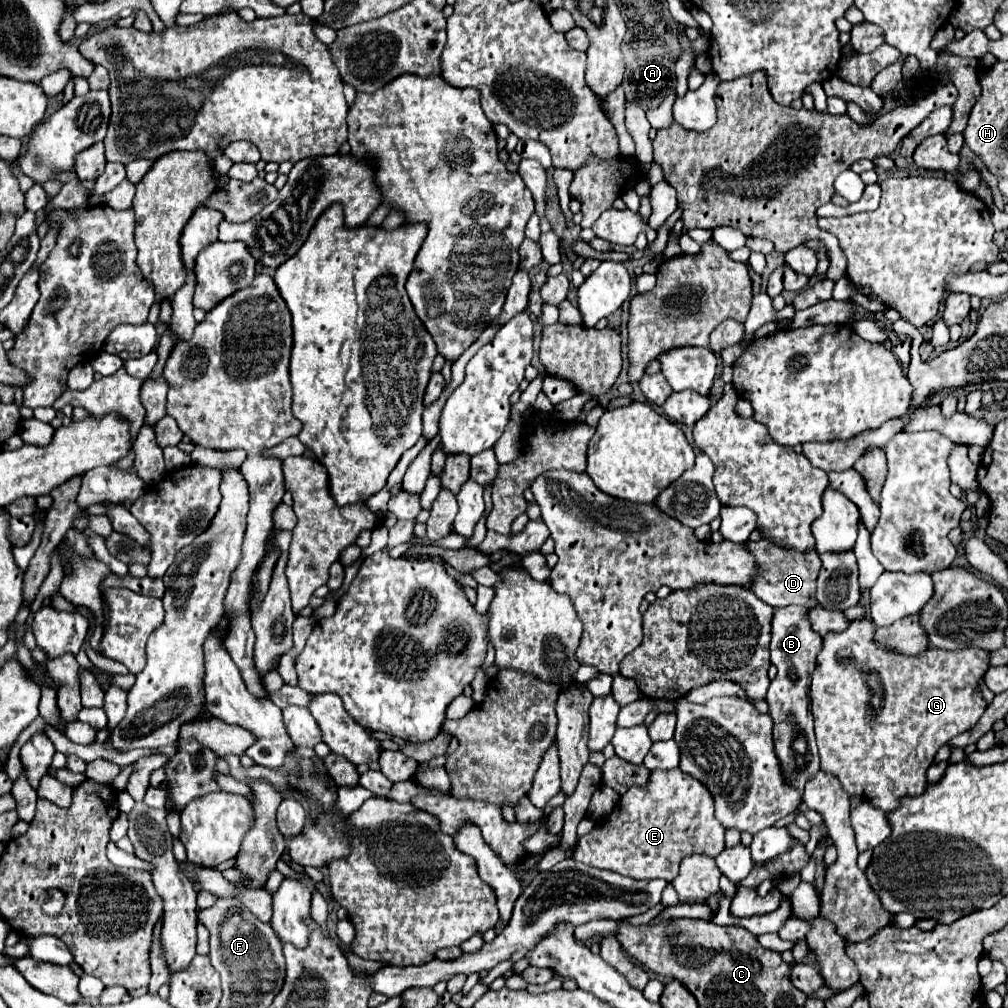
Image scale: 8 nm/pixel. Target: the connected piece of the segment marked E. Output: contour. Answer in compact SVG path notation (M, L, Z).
M681 769L653 771L647 787L631 787L601 825L579 839L573 859L633 879L661 877L673 881L685 855L705 853L717 857L725 847L723 835L725 829L715 819L713 797L701 781Z

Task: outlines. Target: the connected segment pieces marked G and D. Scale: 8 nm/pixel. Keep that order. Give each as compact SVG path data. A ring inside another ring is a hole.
M869 619L851 621L851 625L843 633L827 633L827 637L823 639L823 649L817 655L817 667L813 671L813 683L811 683L809 697L811 697L811 713L815 717L815 735L817 735L819 755L821 755L821 769L825 773L831 773L833 777L837 777L839 783L843 785L845 793L859 795L859 797L867 799L871 805L875 805L877 809L887 813L887 811L897 809L899 797L923 793L923 789L927 785L925 771L933 763L933 757L941 745L949 743L959 733L965 733L967 729L975 727L988 706L980 690L975 690L975 686L978 686L979 681L984 678L991 663L989 663L989 651L985 651L985 649L969 647L969 649L961 649L961 651L945 651L945 649L933 647L919 655L903 655L903 653L895 653L895 651L887 649L885 645L875 645L873 639L875 639L875 625Z
M761 539L757 543L747 541L745 547L755 557L757 573L753 575L753 581L749 587L751 587L751 591L755 591L755 595L759 599L763 599L765 603L769 603L773 607L803 605L803 607L813 609L817 605L815 581L817 581L817 575L821 569L821 559L815 549L811 549L811 553L795 553L795 549L783 549L767 539Z

